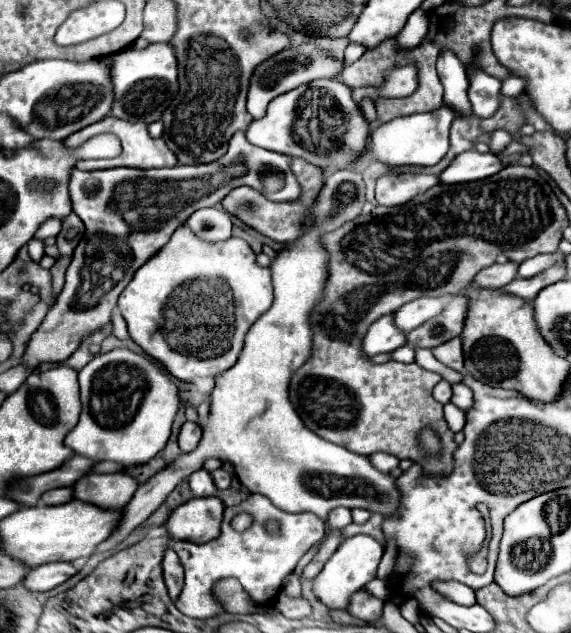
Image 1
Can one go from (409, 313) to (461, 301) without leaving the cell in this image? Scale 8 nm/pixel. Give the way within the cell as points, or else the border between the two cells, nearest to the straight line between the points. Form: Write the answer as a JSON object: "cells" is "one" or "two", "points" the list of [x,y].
{"cells":"two","points":[[407,335],[414,328],[420,327],[424,322],[443,312],[448,298]]}

